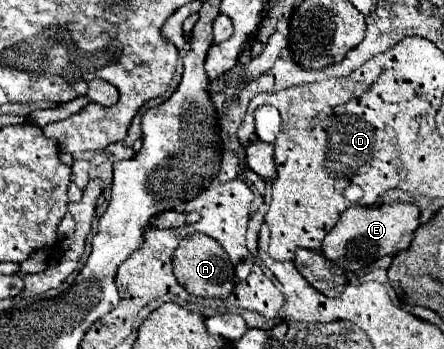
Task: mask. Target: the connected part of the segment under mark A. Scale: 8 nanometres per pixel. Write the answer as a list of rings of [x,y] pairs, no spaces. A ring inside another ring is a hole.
[[[190,234],[180,242],[178,250],[174,252],[174,276],[188,294],[200,296],[200,298],[226,300],[232,294],[236,284],[234,266],[228,254],[214,238],[206,234]]]

